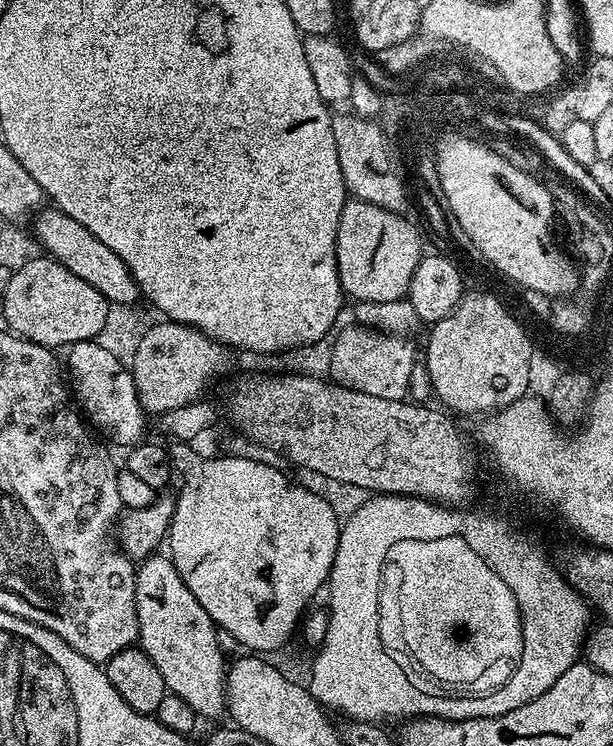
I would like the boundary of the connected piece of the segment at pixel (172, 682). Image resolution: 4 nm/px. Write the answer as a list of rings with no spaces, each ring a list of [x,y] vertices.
[[[153,554],[146,560],[139,561],[136,570],[136,605],[138,606],[138,626],[140,627],[139,647],[158,666],[158,674],[162,674],[167,691],[178,694],[182,702],[186,702],[196,711],[197,717],[216,716],[226,708],[226,659],[220,649],[221,637],[218,635],[216,623],[202,610],[198,598],[190,594],[190,586],[182,582],[178,570],[167,555]]]

